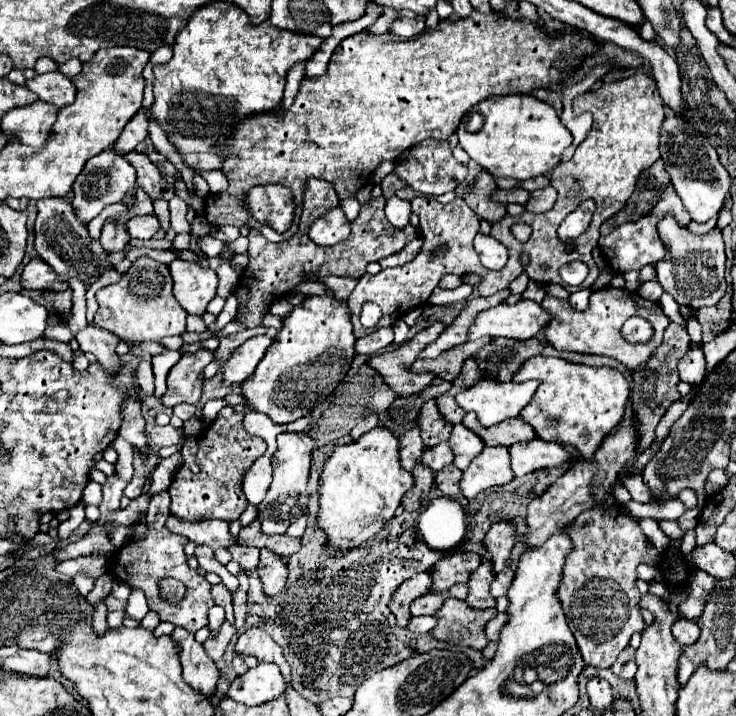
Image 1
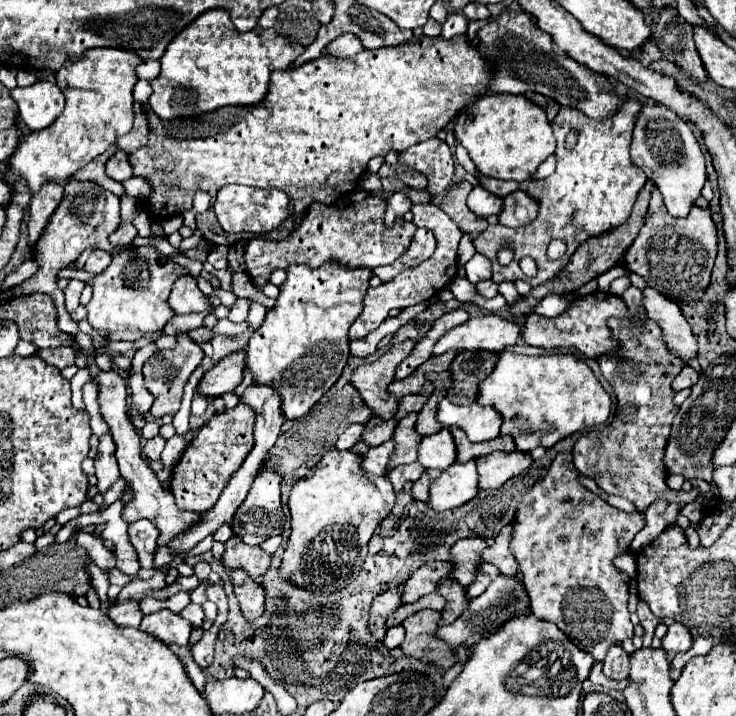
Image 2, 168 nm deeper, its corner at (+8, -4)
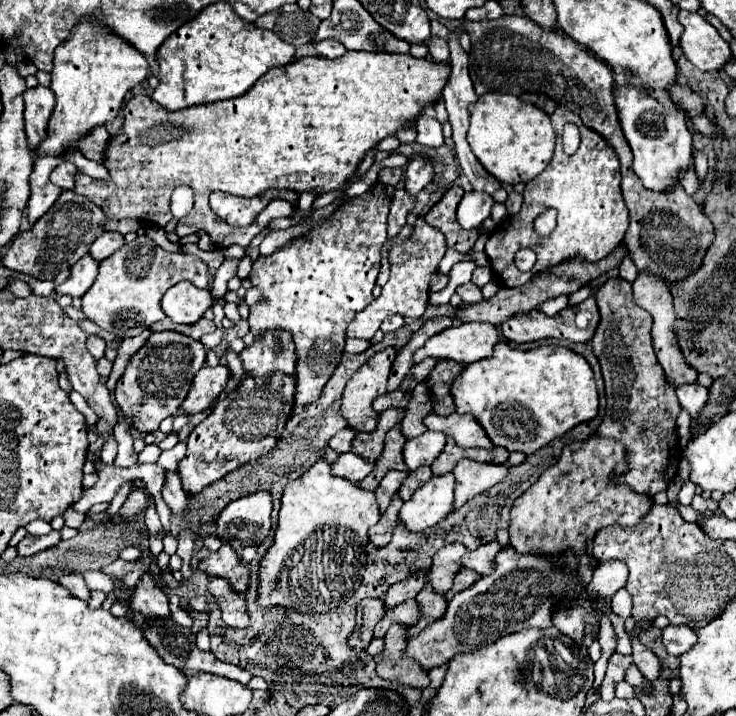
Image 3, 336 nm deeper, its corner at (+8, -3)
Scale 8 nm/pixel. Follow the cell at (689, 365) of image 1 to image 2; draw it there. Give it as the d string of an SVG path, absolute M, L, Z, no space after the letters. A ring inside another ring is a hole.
M684 366L682 372L674 378L672 388L674 388L676 392L678 392L678 390L684 390L684 388L692 388L692 386L696 384L696 380L698 380L698 372L696 372L694 368L690 368L690 366Z

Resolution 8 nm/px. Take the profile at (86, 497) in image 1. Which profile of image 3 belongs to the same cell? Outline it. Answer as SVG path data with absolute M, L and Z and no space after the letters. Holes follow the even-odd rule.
M178 443L174 449L164 451L164 453L160 455L158 463L160 463L166 471L176 471L176 467L178 467L180 459L184 457L184 453L186 453L186 443Z

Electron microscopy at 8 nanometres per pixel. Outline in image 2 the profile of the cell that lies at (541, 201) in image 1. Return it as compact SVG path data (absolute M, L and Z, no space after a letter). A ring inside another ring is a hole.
M516 190L504 198L504 208L500 212L500 224L504 226L526 226L538 216L538 202L530 198L528 192Z

